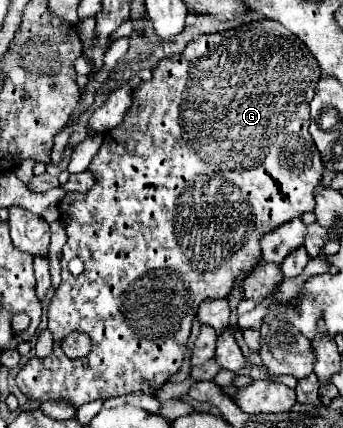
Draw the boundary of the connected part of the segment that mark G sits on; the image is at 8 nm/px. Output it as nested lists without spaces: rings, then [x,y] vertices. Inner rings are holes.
[[[260,19],[260,21],[250,21],[234,29],[226,29],[222,33],[210,33],[210,35],[200,35],[198,41],[190,41],[186,49],[178,57],[166,57],[162,59],[154,71],[152,71],[152,81],[144,81],[134,93],[132,93],[132,107],[126,113],[124,121],[108,131],[104,135],[104,143],[100,151],[94,155],[90,163],[90,171],[94,173],[94,187],[86,193],[68,193],[60,201],[60,215],[66,227],[68,241],[62,247],[62,283],[56,289],[50,307],[48,307],[48,329],[54,335],[54,351],[52,355],[40,359],[32,357],[16,375],[16,385],[18,389],[30,399],[30,401],[66,401],[74,409],[80,409],[80,405],[88,401],[106,401],[110,397],[120,397],[128,393],[150,393],[156,395],[166,381],[172,379],[182,367],[184,355],[186,355],[186,343],[190,337],[190,327],[192,321],[198,313],[198,305],[206,297],[226,297],[234,285],[234,281],[244,277],[260,259],[260,247],[258,241],[260,237],[294,219],[300,217],[304,211],[314,209],[314,189],[322,179],[324,165],[320,159],[320,153],[308,133],[310,117],[308,117],[308,105],[314,97],[316,83],[321,78],[321,69],[306,49],[306,45],[294,37],[292,33],[280,33],[280,25],[272,19]],[[72,257],[80,257],[84,261],[84,271],[74,277],[68,271],[68,261]],[[70,331],[80,331],[90,337],[96,337],[94,347],[88,357],[84,359],[68,359],[62,349],[62,337],[68,335]]]

